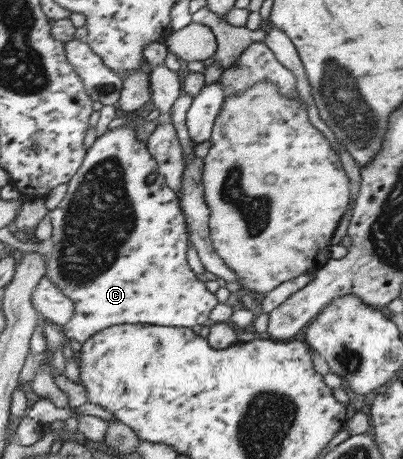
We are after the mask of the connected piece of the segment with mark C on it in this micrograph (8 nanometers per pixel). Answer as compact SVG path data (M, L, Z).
M136 125L106 130L87 150L81 169L67 184L66 196L49 214L53 222L53 249L46 256L46 276L74 301L74 316L63 325L63 333L81 345L101 330L122 324L198 329L218 306L218 298L198 280L190 266L185 212L177 192L159 171L148 143L138 141Z

